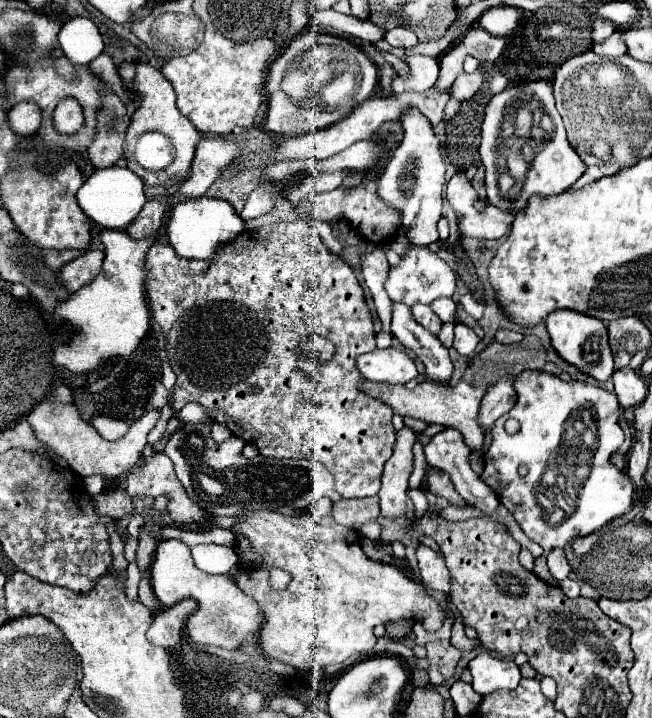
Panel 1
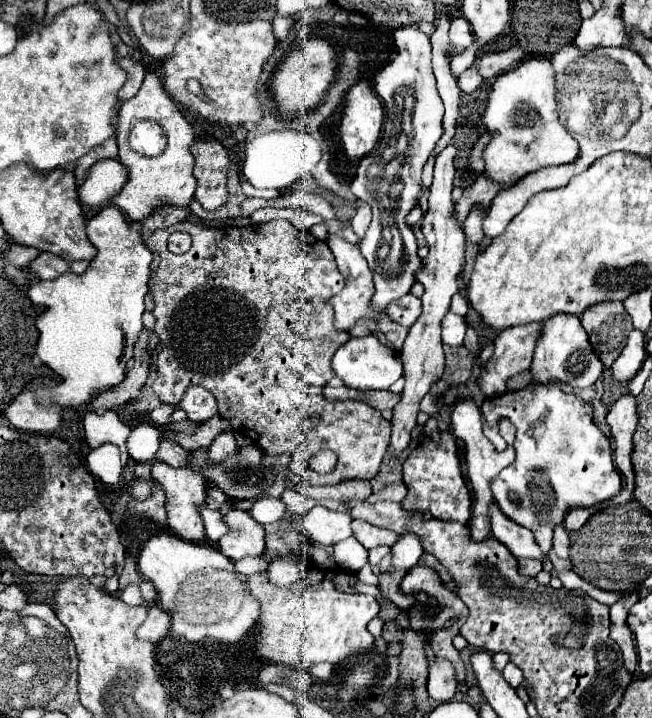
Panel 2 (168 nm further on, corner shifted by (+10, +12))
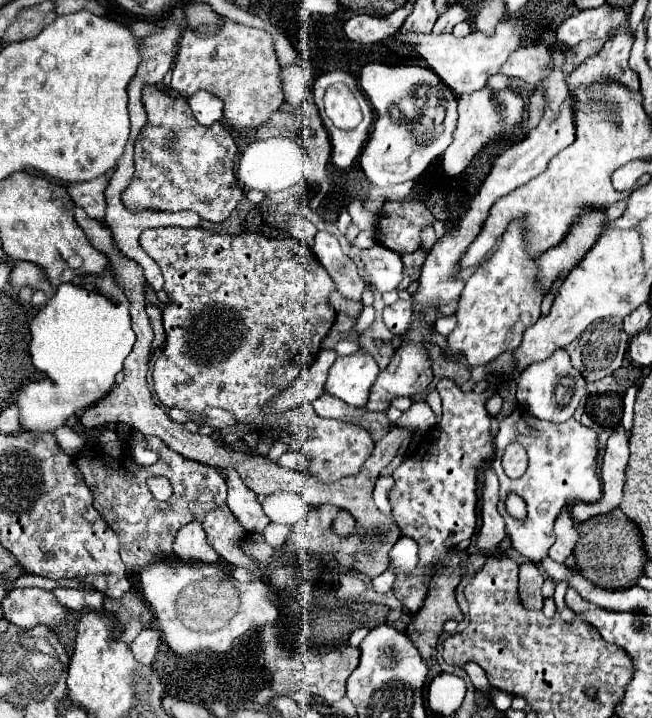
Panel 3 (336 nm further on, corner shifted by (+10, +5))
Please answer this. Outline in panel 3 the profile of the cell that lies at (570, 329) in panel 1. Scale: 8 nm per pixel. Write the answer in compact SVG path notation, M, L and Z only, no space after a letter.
M557 349L549 359L529 365L519 375L519 381L517 381L519 405L525 411L529 411L531 415L553 421L553 423L561 423L561 421L567 421L569 417L573 417L573 413L585 393L587 393L587 381L575 367L571 367L571 359L565 349Z

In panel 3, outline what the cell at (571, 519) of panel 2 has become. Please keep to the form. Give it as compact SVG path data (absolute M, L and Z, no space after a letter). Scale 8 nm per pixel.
M617 425L613 435L607 441L605 457L601 465L601 483L603 483L603 497L595 503L577 503L571 507L573 521L579 525L589 517L609 513L615 509L623 495L625 485L625 467L629 457L629 435L623 425Z

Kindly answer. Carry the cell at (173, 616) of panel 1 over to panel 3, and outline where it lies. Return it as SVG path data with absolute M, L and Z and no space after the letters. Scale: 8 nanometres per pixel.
M153 627L143 629L137 635L137 639L131 643L131 651L133 651L135 659L139 663L143 663L143 665L153 663L155 653L157 653L157 647L159 647L159 641L161 641L161 631L157 631Z

